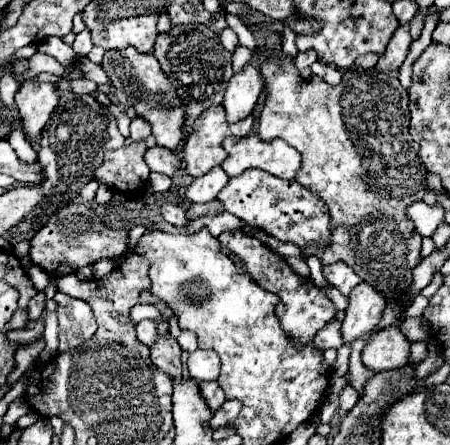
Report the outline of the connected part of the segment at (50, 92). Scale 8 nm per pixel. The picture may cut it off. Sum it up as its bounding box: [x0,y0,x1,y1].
[16,82,58,144]

